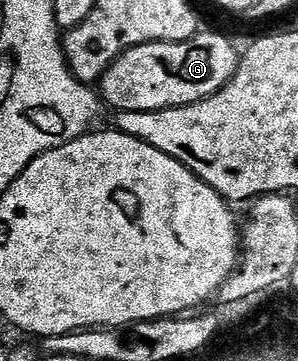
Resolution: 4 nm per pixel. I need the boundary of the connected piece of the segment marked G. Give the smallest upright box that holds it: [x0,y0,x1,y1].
[98,30,241,112]

